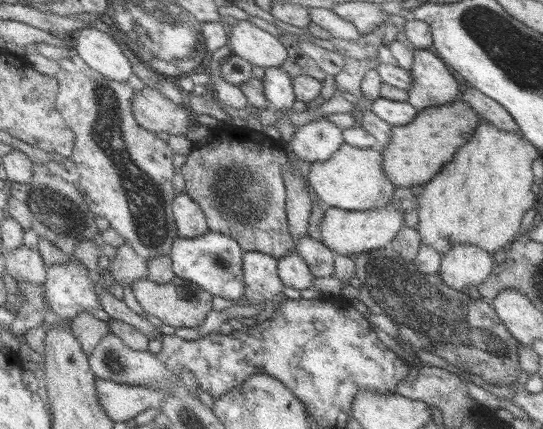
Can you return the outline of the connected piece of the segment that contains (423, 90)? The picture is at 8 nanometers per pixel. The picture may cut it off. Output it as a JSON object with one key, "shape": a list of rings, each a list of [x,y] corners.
{"shape":[[[415,49],[413,53],[407,102],[420,112],[431,106],[442,106],[459,99],[459,85],[447,65],[429,50]]]}

